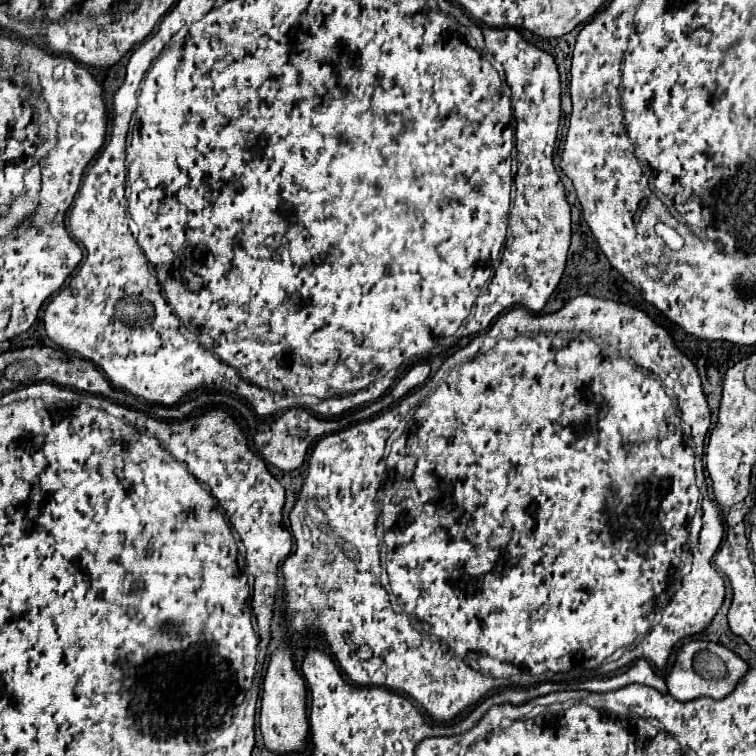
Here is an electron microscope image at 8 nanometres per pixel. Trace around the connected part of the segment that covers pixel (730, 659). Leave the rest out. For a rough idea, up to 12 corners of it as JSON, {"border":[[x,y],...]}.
{"border":[[705,639],[685,641],[665,677],[679,701],[723,699],[749,665]]}

